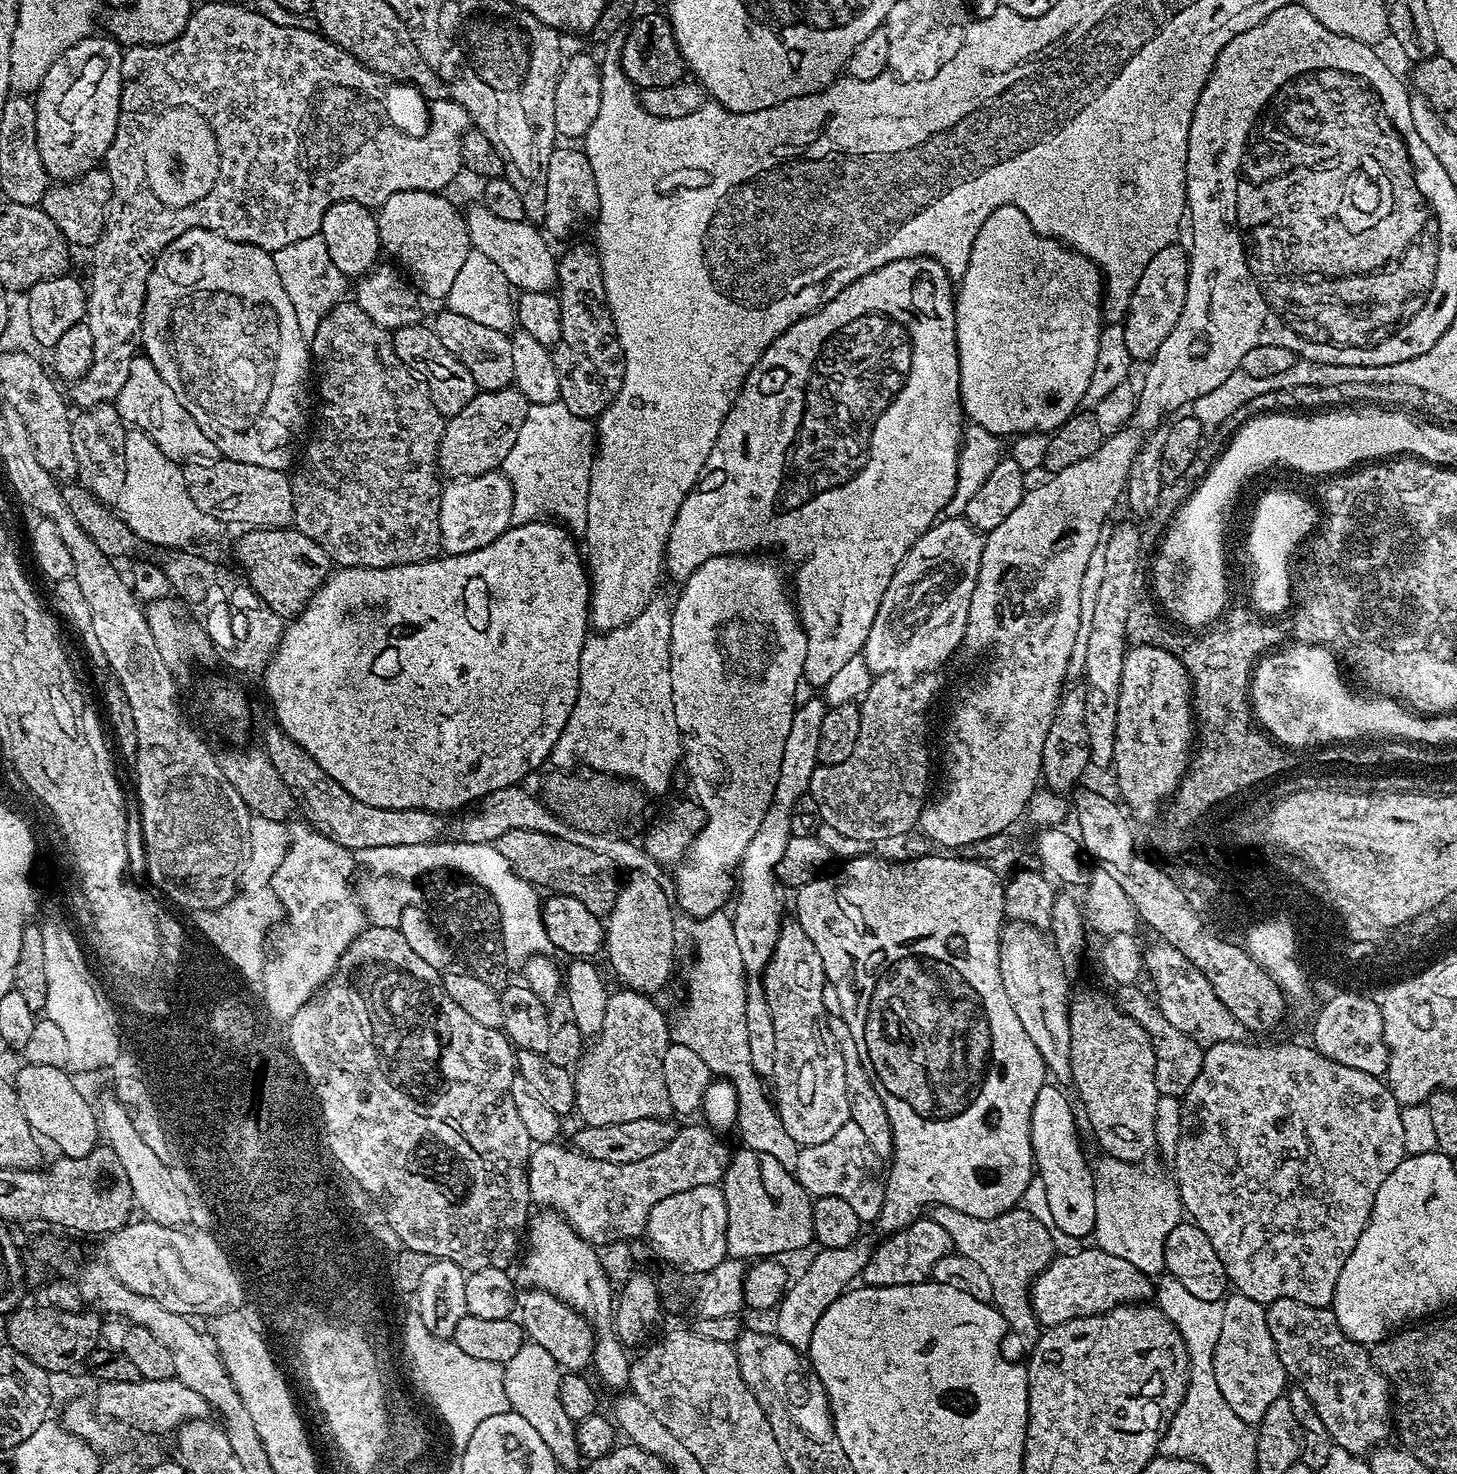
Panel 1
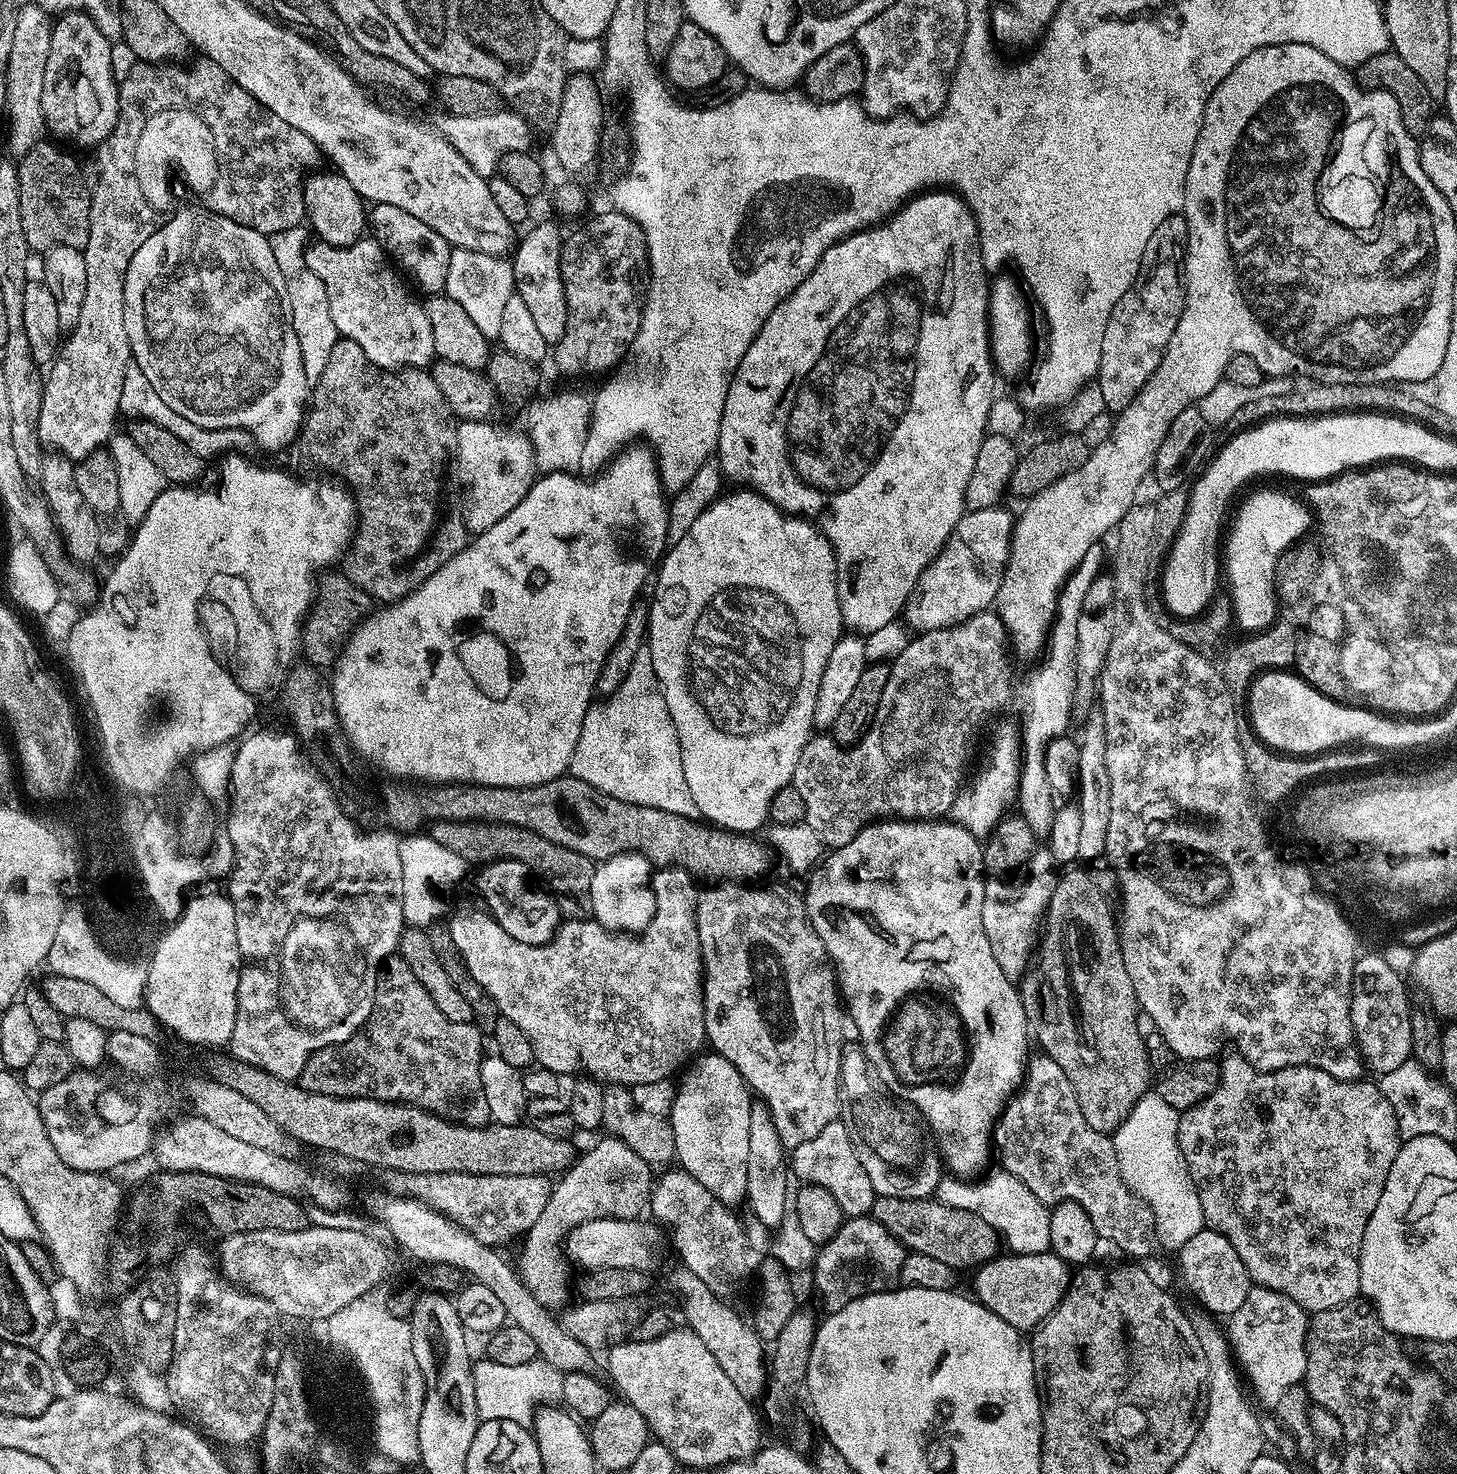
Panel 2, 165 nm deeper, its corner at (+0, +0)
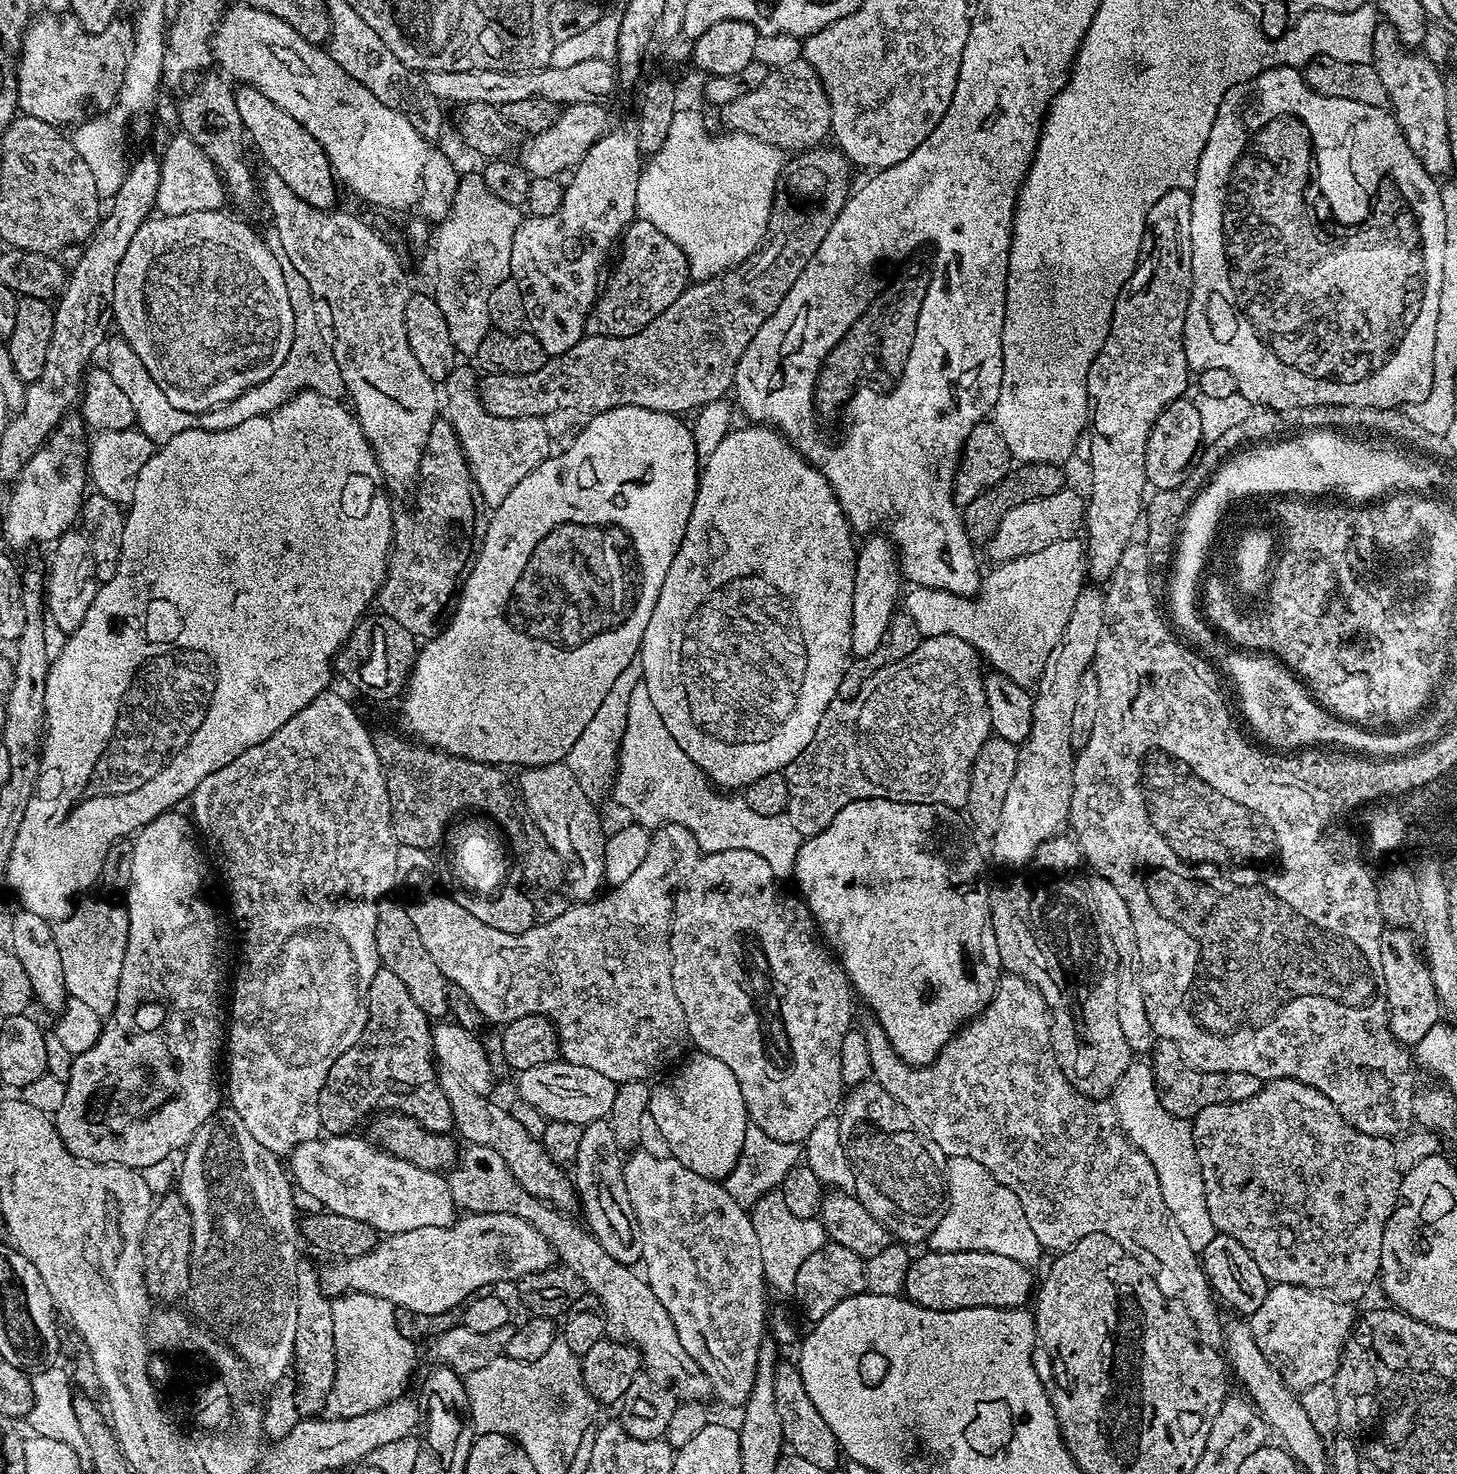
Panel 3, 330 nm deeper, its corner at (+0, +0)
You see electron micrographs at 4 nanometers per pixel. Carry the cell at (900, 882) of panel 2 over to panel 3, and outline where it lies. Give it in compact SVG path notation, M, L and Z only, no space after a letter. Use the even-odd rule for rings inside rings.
M889 800L856 801L834 814L826 830L816 836L807 837L801 843L796 859L794 881L800 887L799 895L812 911L812 918L816 921L821 937L839 960L852 992L859 999L860 996L864 999L865 1006L876 1015L873 1016L875 1023L882 1026L890 1046L907 1064L923 1066L934 1063L936 1056L952 1041L953 1036L984 1011L984 1007L994 998L996 983L1002 975L998 942L992 929L992 909L988 906L985 893L972 892L968 885L979 878L980 867L984 864L980 857L980 848L972 841L971 835L973 833L962 819L961 813L941 804L907 804Z

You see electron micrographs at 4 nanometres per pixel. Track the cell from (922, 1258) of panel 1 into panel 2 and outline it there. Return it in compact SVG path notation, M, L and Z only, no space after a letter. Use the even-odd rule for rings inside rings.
M871 1215L845 1219L838 1234L819 1245L815 1263L810 1268L812 1284L820 1295L823 1311L837 1312L846 1306L846 1302L854 1302L854 1298L862 1298L871 1292L889 1291L900 1279L905 1255L904 1245Z

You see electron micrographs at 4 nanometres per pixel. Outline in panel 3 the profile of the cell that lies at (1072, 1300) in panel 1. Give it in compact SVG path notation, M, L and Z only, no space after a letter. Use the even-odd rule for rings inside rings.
M925 1251L925 1256L916 1256L908 1268L907 1280L904 1283L903 1295L918 1306L949 1312L963 1308L1022 1308L1033 1299L1034 1280L1029 1269L1014 1258L989 1252L934 1252Z

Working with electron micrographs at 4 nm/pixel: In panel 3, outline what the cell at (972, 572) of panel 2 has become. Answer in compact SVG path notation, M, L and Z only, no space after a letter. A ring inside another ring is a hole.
M1068 486L1058 494L1022 502L1022 506L1014 506L1014 510L1005 514L994 535L986 542L988 556L996 560L992 562L1017 560L1019 556L1032 556L1038 550L1046 550L1046 546L1071 541L1075 537L1072 535L1083 529L1085 511L1085 497L1071 492L1071 487Z

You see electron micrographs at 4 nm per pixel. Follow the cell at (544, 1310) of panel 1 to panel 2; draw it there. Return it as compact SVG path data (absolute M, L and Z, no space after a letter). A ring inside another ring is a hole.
M602 1135L600 1141L581 1155L559 1177L560 1180L548 1193L548 1201L543 1214L534 1222L534 1226L523 1237L524 1249L520 1252L518 1273L525 1286L541 1304L555 1306L559 1300L568 1296L568 1284L564 1281L564 1268L560 1265L562 1248L557 1245L567 1237L572 1229L587 1220L601 1218L636 1218L640 1211L647 1209L654 1183L653 1165L646 1163L616 1136Z

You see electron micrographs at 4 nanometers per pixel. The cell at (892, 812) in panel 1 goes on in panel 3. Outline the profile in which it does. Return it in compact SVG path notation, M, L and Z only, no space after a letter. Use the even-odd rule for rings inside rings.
M929 636L921 639L918 650L910 653L905 660L898 660L895 664L888 664L882 670L878 670L873 676L863 683L861 690L852 699L842 699L837 696L826 708L814 737L802 752L783 769L788 787L788 821L794 826L794 830L800 832L801 837L816 836L838 814L839 810L848 806L851 802L866 800L889 800L890 802L906 802L907 804L941 804L947 808L963 809L970 798L970 774L978 754L984 743L993 735L990 710L986 706L986 690L984 689L985 677L979 676L976 671L982 665L981 657L971 644L967 644L962 638L953 636Z

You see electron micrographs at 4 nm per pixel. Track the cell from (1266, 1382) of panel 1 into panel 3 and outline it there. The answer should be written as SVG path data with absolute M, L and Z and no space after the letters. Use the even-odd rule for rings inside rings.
M1272 1284L1262 1306L1254 1310L1247 1326L1258 1344L1258 1350L1278 1370L1282 1382L1293 1392L1299 1394L1310 1386L1327 1384L1340 1365L1340 1355L1344 1352L1344 1343L1348 1340L1357 1319L1353 1305L1347 1300L1335 1299L1323 1292L1313 1292L1311 1288L1299 1288L1289 1284Z

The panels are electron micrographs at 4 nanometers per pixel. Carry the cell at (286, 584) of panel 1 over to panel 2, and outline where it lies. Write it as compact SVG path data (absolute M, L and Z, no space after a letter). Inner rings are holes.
M347 575L332 576L325 584L323 581L322 587L316 593L312 610L303 621L305 624L304 628L302 627L302 656L308 659L305 661L320 670L331 669L340 659L340 653L344 651L344 645L348 643L352 631L363 622L373 608L372 597L351 584Z

